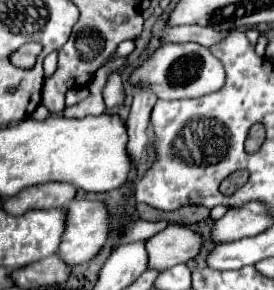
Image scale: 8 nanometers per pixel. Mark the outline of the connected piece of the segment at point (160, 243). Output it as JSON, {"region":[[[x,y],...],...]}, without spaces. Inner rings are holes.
{"region":[[[169,224],[147,240],[149,268],[165,270],[175,264],[187,264],[201,252],[201,234],[183,224]]]}

